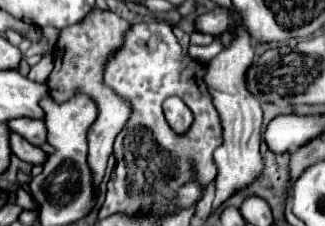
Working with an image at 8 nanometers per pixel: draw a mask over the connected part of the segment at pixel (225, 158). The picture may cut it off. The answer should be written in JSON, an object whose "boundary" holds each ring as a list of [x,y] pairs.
{"boundary":[[[235,20],[235,26],[231,30],[235,34],[233,42],[207,64],[207,70],[203,76],[203,80],[207,82],[207,88],[211,90],[211,96],[215,100],[215,110],[223,126],[223,144],[215,150],[215,162],[217,162],[219,174],[217,174],[217,194],[215,194],[213,206],[223,204],[235,190],[251,184],[263,170],[263,160],[259,152],[263,112],[257,98],[247,90],[247,70],[255,60],[255,54],[251,48],[251,36],[247,34],[245,26],[239,24],[239,20]]]}

